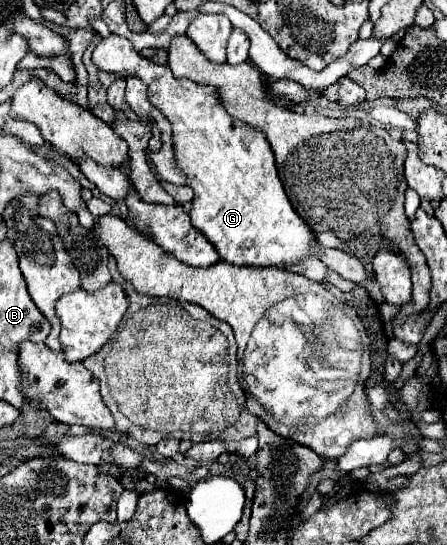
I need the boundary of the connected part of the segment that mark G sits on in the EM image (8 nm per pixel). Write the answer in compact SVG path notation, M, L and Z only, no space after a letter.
M119 35L101 39L93 51L93 63L101 71L141 79L147 85L149 103L171 121L177 167L195 191L193 209L189 211L191 225L209 239L223 261L233 265L283 267L303 257L319 257L311 249L315 235L295 215L285 195L267 137L251 125L233 119L221 105L217 87L173 77L167 65L157 65L141 57L129 39Z

